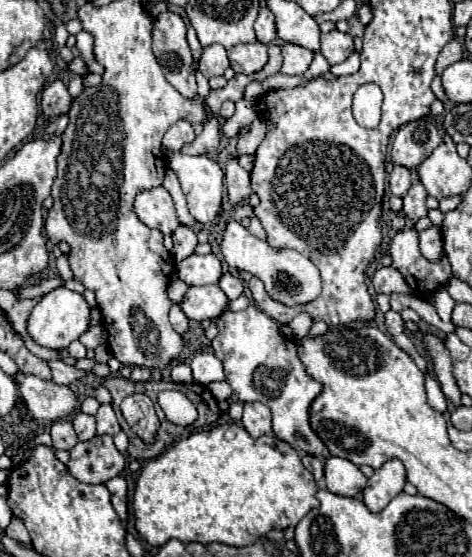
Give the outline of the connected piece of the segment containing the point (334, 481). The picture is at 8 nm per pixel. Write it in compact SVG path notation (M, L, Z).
M331 457L329 461L325 461L325 485L331 493L359 499L365 483L365 475L349 459Z

